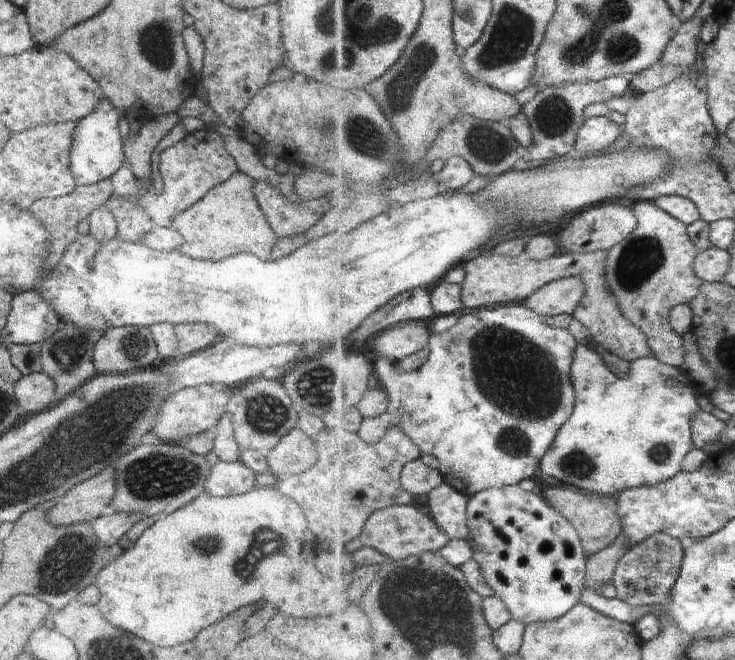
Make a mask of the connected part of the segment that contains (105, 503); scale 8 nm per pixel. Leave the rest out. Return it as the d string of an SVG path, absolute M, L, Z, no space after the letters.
M106 468L96 478L90 478L68 490L62 500L47 512L47 518L54 526L68 526L112 514L115 492L114 470Z

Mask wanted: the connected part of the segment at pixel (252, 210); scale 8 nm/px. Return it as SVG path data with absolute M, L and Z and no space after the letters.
M238 171L226 182L221 182L220 186L212 188L196 206L174 218L174 228L184 238L182 254L198 260L220 260L238 252L252 252L260 260L270 258L270 250L276 244L276 234L254 198L252 180Z

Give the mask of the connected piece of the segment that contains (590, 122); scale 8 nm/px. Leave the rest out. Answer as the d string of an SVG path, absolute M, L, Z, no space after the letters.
M590 117L579 132L575 144L576 151L584 153L606 150L622 136L623 131L624 128L612 118Z

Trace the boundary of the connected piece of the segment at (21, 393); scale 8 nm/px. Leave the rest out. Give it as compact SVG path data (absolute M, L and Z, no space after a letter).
M44 371L23 376L18 382L15 382L13 389L17 403L27 412L28 417L48 409L53 406L53 403L57 403L54 381Z

